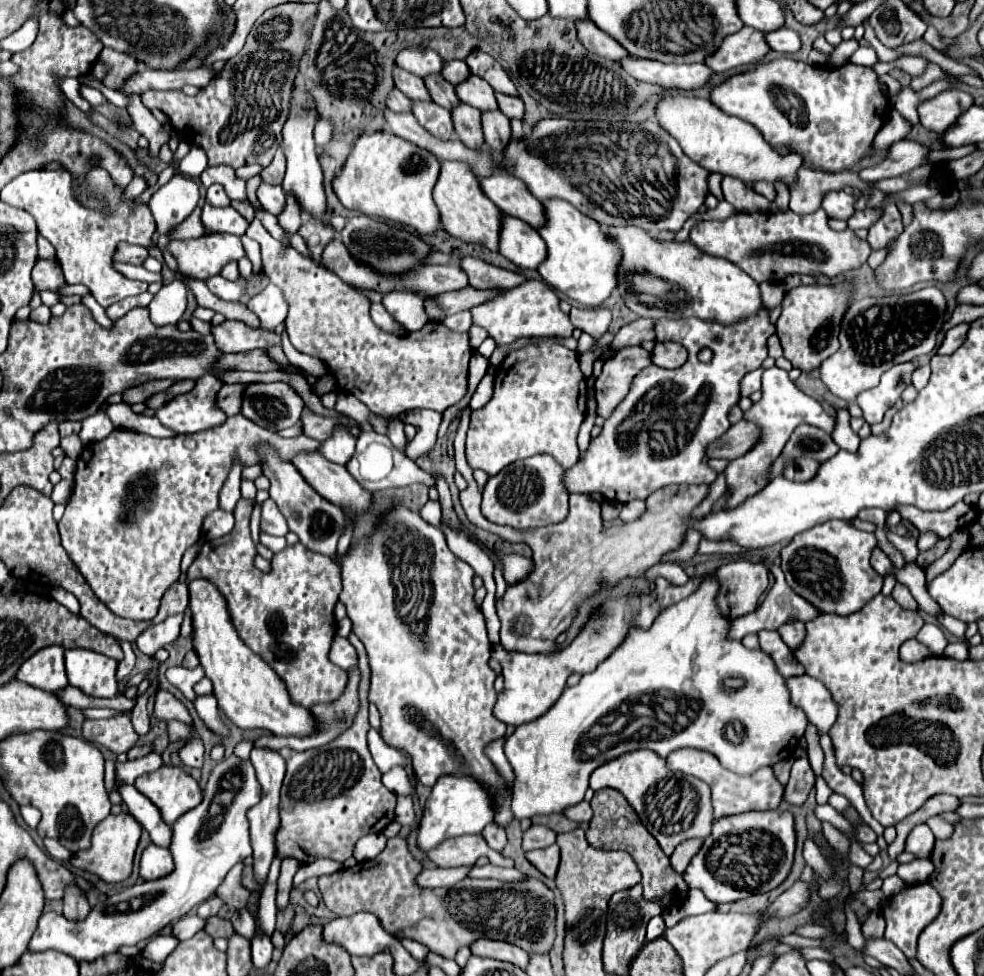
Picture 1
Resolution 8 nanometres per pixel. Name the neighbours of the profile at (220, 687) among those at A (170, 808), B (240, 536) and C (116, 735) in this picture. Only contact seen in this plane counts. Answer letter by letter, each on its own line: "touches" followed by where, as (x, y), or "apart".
A: apart
B: touches (247, 645)
C: apart

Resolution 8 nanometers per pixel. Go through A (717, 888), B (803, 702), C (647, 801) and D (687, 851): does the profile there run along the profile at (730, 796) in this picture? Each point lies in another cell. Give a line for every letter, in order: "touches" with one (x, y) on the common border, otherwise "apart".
A: touches (746, 812)
B: apart
C: touches (697, 778)
D: apart

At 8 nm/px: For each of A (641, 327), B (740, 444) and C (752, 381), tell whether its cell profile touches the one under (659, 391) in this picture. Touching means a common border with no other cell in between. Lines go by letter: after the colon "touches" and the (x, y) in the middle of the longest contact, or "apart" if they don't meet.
A: touches (654, 329)
B: touches (714, 440)
C: touches (743, 377)

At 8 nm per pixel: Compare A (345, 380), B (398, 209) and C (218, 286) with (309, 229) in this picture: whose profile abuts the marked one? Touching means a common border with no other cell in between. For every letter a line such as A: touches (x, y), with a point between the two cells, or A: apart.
A: touches (314, 260)
B: apart
C: apart

